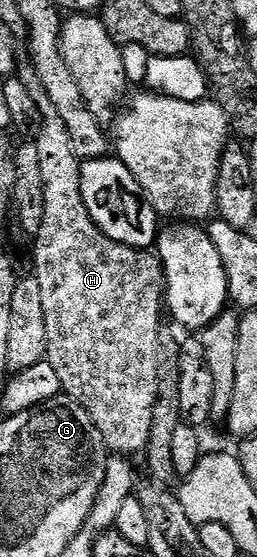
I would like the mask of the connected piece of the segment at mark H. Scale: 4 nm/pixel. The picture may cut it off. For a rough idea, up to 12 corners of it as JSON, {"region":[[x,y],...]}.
{"region":[[38,82],[47,359],[116,454],[143,453],[164,268],[90,218]]}

